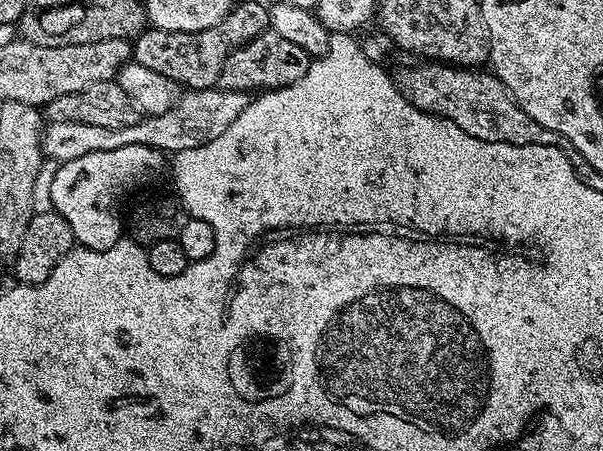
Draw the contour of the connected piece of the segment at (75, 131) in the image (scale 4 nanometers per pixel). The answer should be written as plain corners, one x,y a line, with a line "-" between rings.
187,90
180,93
177,101
165,112
140,117
126,128
47,122
43,127
43,156
50,161
52,158
55,164
62,164
77,160
77,156
89,156
89,152
113,152
113,148
125,148
129,144
141,144
174,156
183,150
209,144
209,140
217,140
217,136
221,136
221,132
225,132
241,112
245,112
248,101
246,90

